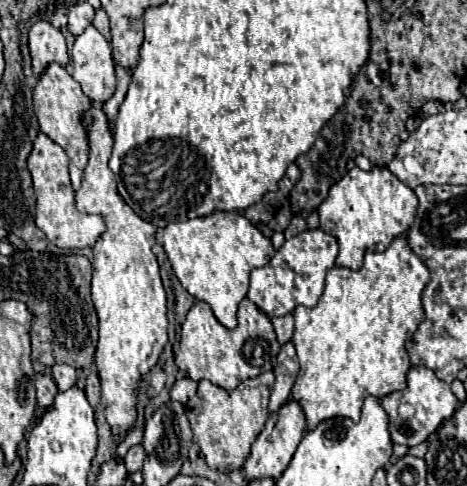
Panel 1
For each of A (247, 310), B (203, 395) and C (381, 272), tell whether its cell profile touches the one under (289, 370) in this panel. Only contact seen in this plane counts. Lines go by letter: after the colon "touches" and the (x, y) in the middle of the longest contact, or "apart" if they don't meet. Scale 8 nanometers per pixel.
A: touches (276, 357)
B: touches (271, 391)
C: touches (298, 366)

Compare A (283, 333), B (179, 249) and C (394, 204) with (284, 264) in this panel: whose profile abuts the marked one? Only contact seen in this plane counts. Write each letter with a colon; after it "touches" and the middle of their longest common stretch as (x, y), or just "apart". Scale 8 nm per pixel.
A: touches (282, 315)
B: touches (256, 268)
C: touches (336, 241)

